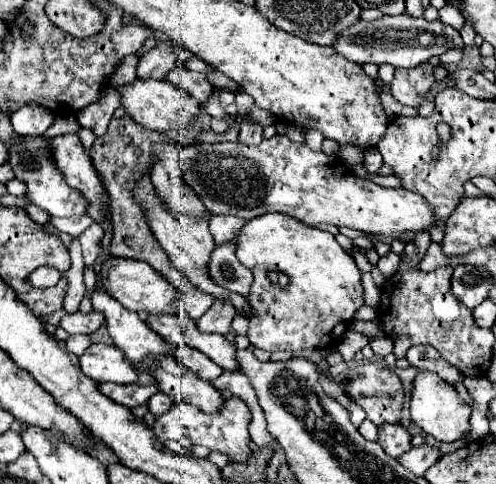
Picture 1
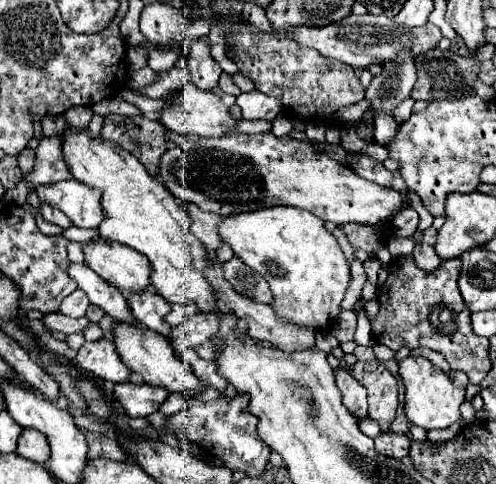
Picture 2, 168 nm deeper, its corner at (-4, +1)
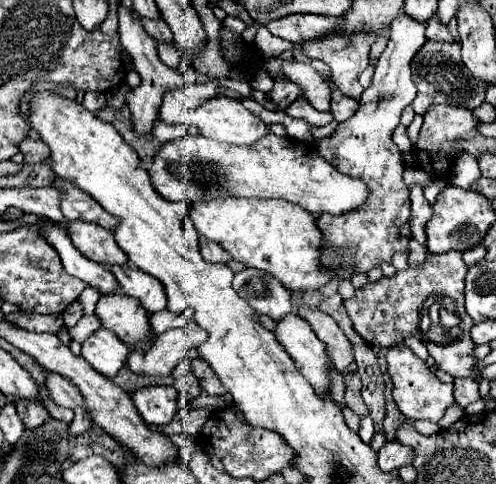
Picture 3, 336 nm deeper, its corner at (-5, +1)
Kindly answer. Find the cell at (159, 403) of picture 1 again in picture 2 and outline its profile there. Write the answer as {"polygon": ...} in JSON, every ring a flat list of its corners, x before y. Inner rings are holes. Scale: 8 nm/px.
{"polygon":[[171,393,171,395,167,397,167,401,163,401,163,405,159,407,159,411,161,411,163,415,177,413,177,411,185,405,185,399,187,399,187,397,189,397,187,393]]}

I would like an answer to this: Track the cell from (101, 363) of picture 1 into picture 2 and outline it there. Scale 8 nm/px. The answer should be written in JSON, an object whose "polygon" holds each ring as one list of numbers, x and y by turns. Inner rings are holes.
{"polygon":[[99,339,93,343,85,343,75,357,79,369,87,371,91,377,111,383,127,383,131,371,123,365,119,353,115,351,113,341]]}

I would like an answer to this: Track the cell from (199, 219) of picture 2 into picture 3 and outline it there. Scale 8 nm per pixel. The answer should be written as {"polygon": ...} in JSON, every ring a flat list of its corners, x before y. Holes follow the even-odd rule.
{"polygon":[[200,237,200,251,208,263,228,263,232,259,228,251,220,249,220,245,216,245,214,241,208,241,204,237]]}

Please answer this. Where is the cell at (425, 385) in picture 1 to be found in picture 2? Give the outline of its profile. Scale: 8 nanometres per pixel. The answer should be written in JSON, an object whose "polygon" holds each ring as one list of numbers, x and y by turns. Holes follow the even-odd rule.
{"polygon":[[407,357,399,361,399,375,405,383,405,413,411,425,423,429,445,429,461,419,459,407,465,403,465,389,455,387,449,375,425,357]]}

